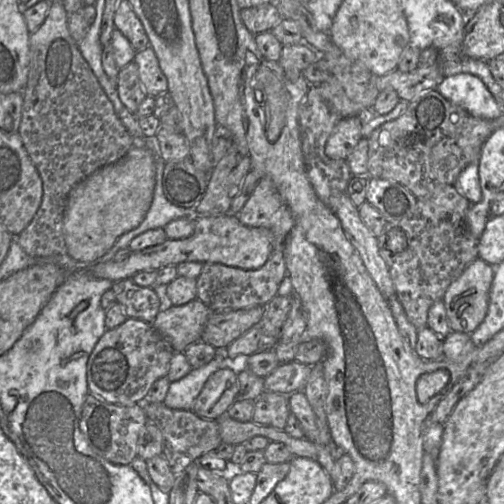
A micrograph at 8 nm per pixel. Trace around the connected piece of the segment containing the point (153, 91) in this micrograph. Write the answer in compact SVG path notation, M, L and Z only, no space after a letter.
M148 46L137 51L133 61L138 67L139 79L144 92L151 97L157 97L167 92L168 83L163 74L153 49Z

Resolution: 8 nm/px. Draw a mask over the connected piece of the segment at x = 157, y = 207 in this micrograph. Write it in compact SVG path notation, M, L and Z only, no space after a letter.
M154 155L155 159L155 189L151 206L139 226L122 235L114 246L99 260L99 262L108 262L114 259L115 254L124 248L129 247L131 241L142 233L164 228L169 222L183 218L196 216L195 209L188 209L176 206L170 203L163 192L163 171L165 161L161 156Z

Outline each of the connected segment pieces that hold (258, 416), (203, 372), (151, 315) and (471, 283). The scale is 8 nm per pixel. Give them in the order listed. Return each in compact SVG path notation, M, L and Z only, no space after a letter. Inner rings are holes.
M265 391L254 401L252 422L284 430L291 413L288 395Z
M218 352L216 357L208 364L192 369L180 380L171 382L163 402L164 405L171 409L192 411L195 400L209 377L218 369L228 365L234 364L228 363L227 358L221 352Z
M132 279L113 283L111 290L127 318L152 324L161 311L162 293L152 288L136 285Z
M478 257L447 288L442 301L452 331L471 335L482 323L488 311L494 273L495 267Z

